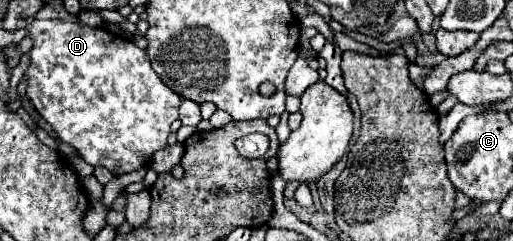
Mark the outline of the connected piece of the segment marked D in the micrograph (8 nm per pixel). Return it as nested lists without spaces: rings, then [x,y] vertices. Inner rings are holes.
[[[34,19],[28,27],[28,37],[32,37],[34,45],[30,49],[30,65],[24,73],[28,77],[26,95],[54,133],[64,143],[76,147],[86,163],[94,167],[102,165],[112,171],[112,175],[124,175],[144,167],[150,157],[166,145],[170,125],[178,119],[182,97],[162,83],[148,55],[138,49],[134,41],[112,35],[102,27],[62,19]]]

